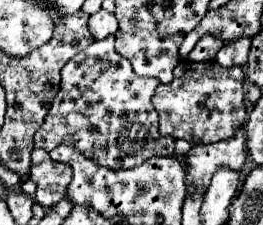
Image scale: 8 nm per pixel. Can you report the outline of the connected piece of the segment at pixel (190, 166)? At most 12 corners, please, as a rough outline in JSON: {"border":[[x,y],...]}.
{"border":[[242,129],[230,141],[194,145],[186,159],[186,185],[208,189],[220,165],[242,169]]}

